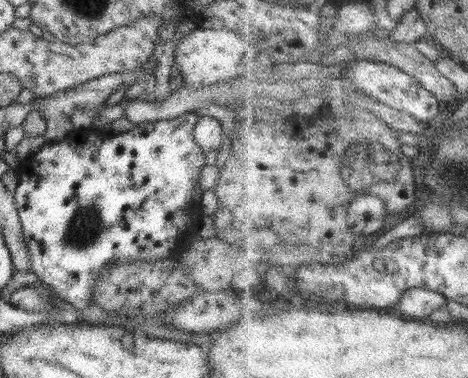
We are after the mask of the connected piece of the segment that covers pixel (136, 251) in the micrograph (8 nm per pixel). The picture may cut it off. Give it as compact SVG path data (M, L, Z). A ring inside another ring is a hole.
M189 112L172 120L158 120L156 122L146 122L135 125L128 132L118 133L116 136L96 136L96 140L90 140L90 132L88 130L76 130L72 136L68 136L68 140L47 141L38 152L31 155L27 160L23 160L16 169L19 175L19 186L14 189L13 195L17 206L18 216L24 233L24 241L27 244L29 269L34 272L41 282L50 287L54 294L58 294L61 299L70 302L76 308L82 309L89 304L93 295L93 286L95 280L100 276L103 268L108 263L114 261L135 261L138 259L151 261L160 258L171 259L176 250L176 240L179 234L186 230L188 224L194 221L194 228L200 226L202 214L196 203L190 204L194 189L199 184L199 176L202 167L206 164L205 152L196 144L193 137L193 130L197 121L197 115Z

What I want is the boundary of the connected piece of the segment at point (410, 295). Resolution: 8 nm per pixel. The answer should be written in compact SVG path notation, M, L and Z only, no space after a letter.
M416 287L404 295L395 310L408 319L427 321L436 310L442 310L446 306L448 297L445 294L426 287Z

